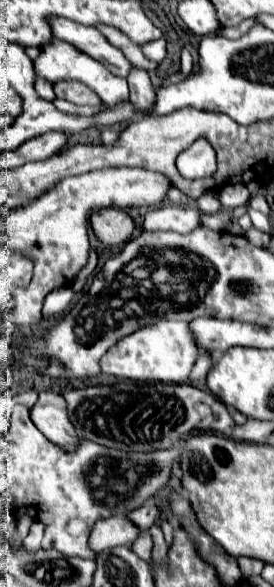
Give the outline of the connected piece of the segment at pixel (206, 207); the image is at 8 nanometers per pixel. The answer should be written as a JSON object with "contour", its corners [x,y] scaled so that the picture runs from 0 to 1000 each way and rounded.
{"contour":[[[752,325],[752,329],[723,339],[723,346],[737,349],[737,363],[752,363],[752,366],[781,366],[781,363],[796,363],[803,353],[810,353],[796,336],[803,336],[796,325]]]}

